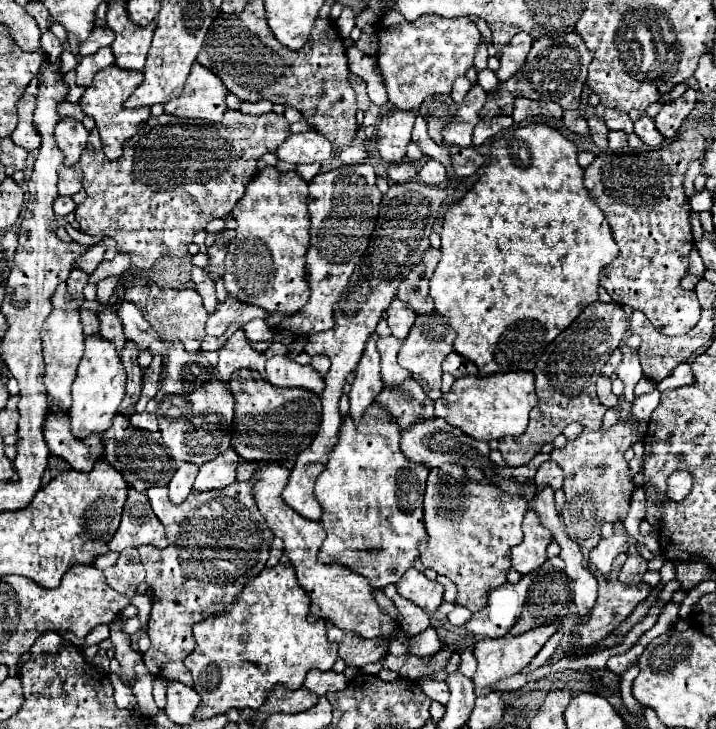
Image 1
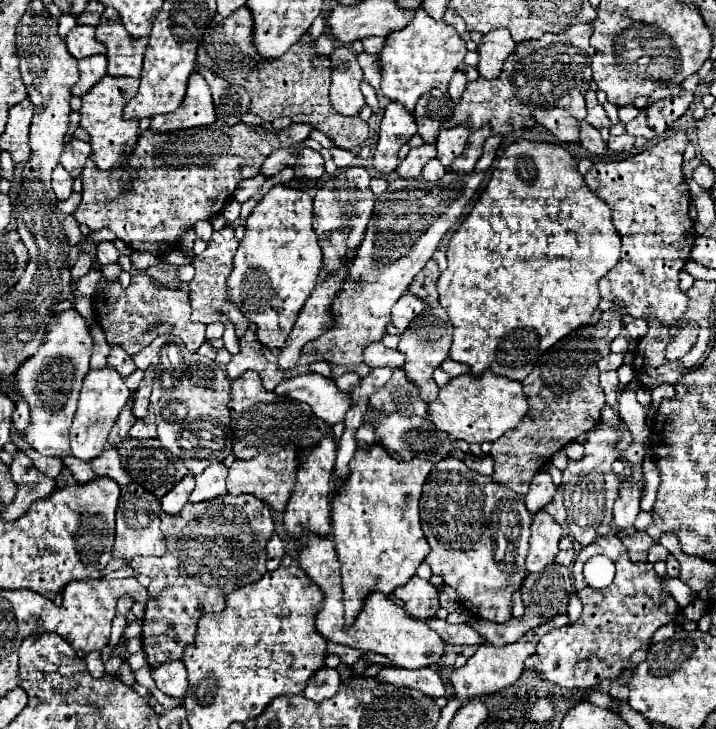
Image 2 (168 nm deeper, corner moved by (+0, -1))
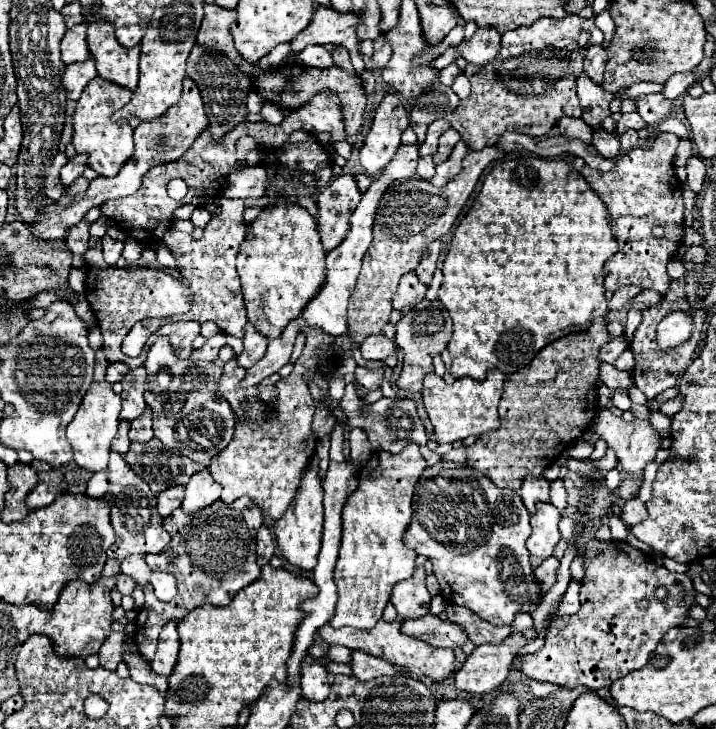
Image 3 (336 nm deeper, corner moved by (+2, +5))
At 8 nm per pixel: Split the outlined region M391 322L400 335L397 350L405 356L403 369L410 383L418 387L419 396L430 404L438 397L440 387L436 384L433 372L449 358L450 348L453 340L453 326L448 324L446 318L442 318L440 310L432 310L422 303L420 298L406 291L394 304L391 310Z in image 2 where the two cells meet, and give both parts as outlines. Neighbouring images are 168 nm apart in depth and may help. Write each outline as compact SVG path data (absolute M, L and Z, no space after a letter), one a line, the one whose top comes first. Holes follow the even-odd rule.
M408 291L396 301L391 310L391 322L396 327L399 335L406 331L410 321L414 320L415 316L419 316L425 310L425 307L420 298L413 296Z
M427 306L419 316L415 316L414 320L410 321L406 331L400 335L397 350L405 356L403 369L410 383L418 387L420 398L428 404L440 393L441 389L434 380L433 372L442 365L446 358L449 358L452 340L453 326L448 324L446 318L442 318L440 310L432 310L432 307Z

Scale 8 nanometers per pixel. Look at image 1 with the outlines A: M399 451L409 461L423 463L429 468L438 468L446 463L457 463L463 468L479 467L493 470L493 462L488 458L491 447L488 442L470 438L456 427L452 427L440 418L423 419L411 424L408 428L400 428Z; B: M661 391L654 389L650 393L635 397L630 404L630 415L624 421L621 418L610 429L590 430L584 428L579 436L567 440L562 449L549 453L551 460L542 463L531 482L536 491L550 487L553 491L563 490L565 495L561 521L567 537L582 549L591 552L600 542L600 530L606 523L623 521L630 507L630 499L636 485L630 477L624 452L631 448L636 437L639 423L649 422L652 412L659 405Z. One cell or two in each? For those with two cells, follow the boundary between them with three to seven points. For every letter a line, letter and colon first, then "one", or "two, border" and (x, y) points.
A: one
B: two, border (550, 460), (561, 469), (563, 489)

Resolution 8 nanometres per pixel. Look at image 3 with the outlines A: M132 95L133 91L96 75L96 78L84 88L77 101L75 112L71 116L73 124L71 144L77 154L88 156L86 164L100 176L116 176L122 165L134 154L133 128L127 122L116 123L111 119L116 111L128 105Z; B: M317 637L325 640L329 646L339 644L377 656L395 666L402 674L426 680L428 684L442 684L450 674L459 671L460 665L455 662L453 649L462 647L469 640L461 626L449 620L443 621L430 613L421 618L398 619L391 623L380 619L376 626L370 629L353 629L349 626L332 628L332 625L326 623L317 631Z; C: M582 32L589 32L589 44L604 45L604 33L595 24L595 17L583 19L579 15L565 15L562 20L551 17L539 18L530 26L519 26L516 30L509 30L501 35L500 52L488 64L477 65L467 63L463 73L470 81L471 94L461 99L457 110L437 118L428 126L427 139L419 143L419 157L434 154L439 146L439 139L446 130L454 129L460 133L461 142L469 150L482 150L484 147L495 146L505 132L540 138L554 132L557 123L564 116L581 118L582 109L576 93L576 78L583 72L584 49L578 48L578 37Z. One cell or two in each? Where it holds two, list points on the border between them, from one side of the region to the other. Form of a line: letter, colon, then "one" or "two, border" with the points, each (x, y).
A: one
B: two, border (403, 620), (399, 626), (401, 632), (418, 637), (434, 647), (452, 649)
C: one

